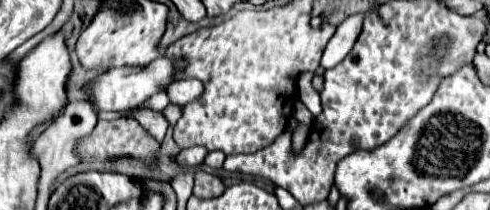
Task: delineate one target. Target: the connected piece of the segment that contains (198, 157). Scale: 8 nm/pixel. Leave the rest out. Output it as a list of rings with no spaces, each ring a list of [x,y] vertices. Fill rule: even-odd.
[[[194,146],[194,148],[186,148],[186,150],[180,150],[180,154],[176,156],[176,164],[180,166],[198,166],[202,164],[204,156],[206,156],[206,148],[200,148],[200,146]]]

